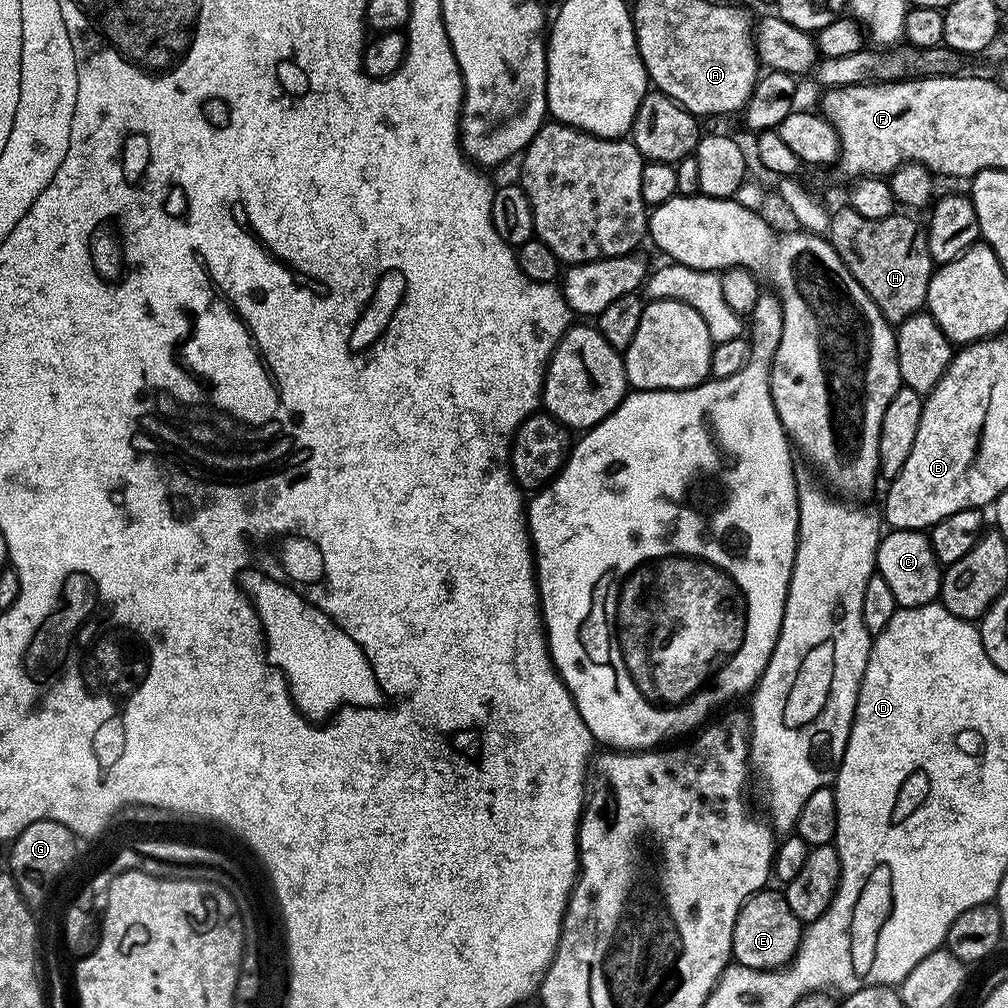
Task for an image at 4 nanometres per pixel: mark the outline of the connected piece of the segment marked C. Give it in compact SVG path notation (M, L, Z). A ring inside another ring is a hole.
M894 528L885 531L876 551L876 572L886 578L886 583L901 608L917 608L923 604L931 604L940 595L942 565L936 559L927 531L915 528Z

